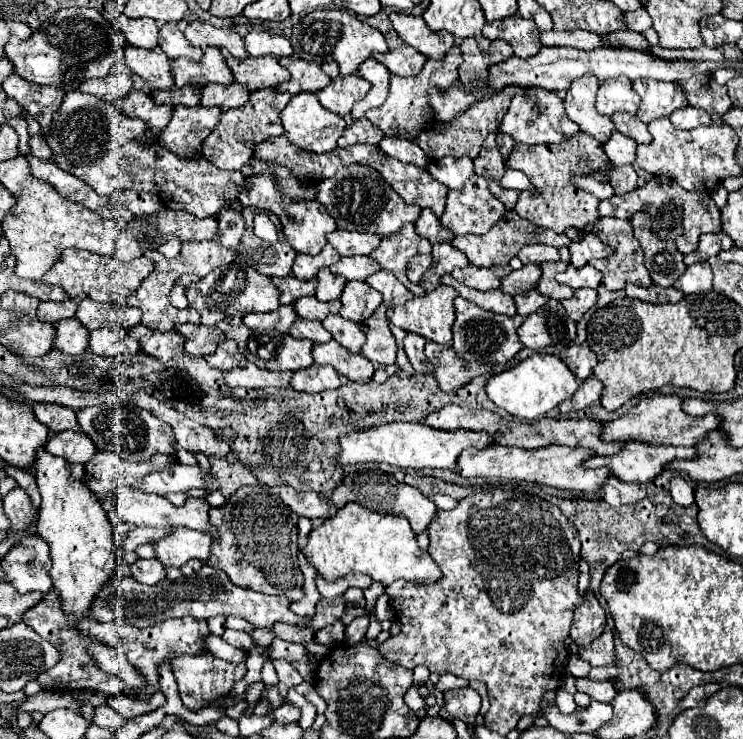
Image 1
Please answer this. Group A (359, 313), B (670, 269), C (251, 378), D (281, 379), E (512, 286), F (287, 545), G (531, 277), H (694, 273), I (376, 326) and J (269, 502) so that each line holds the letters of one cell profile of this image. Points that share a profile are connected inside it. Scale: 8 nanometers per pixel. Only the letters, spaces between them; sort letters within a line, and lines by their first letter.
A
B
C D
E G
F J
H
I

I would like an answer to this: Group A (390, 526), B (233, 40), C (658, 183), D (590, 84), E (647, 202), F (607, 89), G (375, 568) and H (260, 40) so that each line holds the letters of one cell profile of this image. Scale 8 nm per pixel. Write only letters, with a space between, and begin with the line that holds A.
A G
B
C E
D
F
H

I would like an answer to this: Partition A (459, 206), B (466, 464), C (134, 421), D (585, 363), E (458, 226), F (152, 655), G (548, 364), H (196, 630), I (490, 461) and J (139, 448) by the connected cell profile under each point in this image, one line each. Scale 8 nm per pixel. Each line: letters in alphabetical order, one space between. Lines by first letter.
A E
B I
C J
D
F H
G

